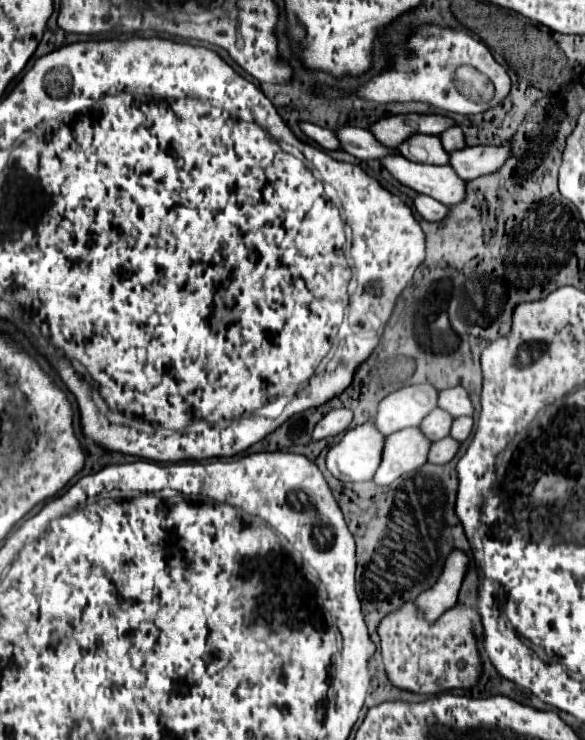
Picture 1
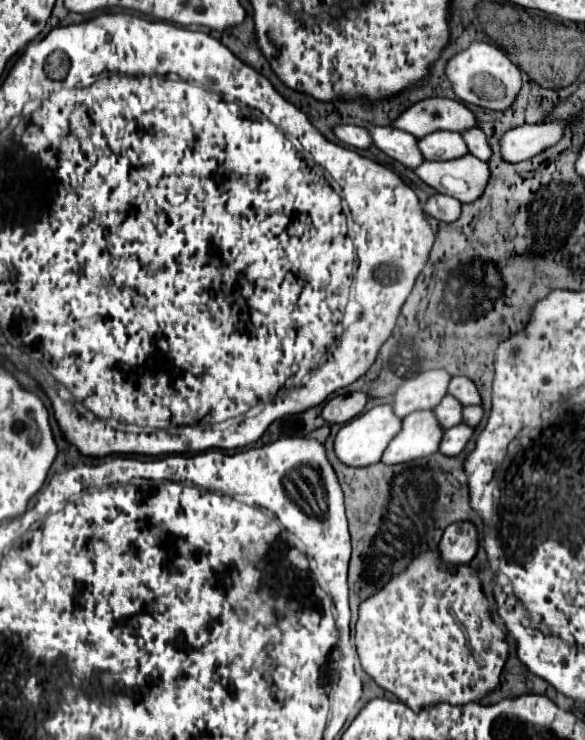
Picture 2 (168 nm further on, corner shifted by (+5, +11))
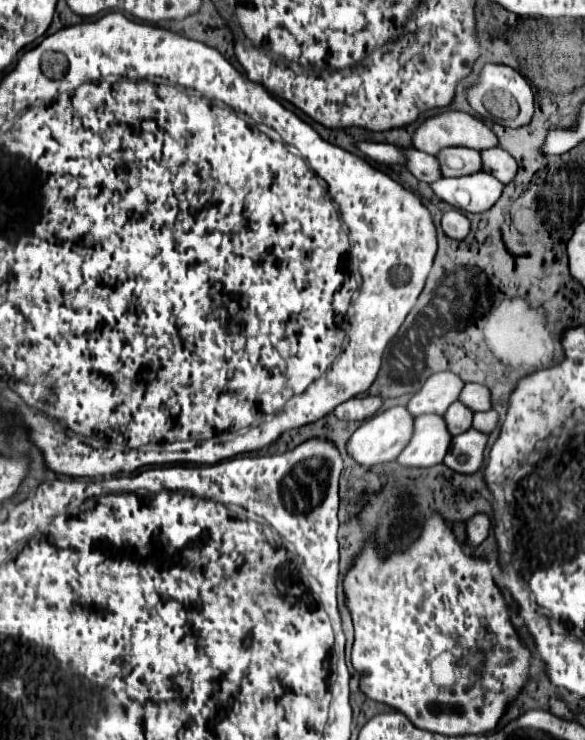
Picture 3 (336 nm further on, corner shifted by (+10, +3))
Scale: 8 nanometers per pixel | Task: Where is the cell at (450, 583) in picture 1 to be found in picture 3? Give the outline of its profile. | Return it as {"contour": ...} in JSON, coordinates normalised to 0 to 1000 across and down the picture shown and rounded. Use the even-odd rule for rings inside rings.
{"contour":[[[815,695],[815,697],[809,697],[809,700],[798,705],[798,730],[802,730],[802,735],[805,735],[805,738],[822,735],[822,732],[832,727],[836,714],[839,714],[836,695]]]}

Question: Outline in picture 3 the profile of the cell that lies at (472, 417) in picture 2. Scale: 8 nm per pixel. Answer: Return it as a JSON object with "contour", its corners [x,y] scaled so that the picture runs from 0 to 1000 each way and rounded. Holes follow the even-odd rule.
{"contour":[[[832,554],[832,557],[815,557],[809,565],[809,578],[819,584],[843,584],[853,573],[853,559],[846,554]]]}

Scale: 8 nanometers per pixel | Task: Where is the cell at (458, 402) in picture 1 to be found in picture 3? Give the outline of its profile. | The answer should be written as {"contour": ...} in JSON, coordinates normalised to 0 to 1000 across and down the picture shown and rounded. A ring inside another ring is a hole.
{"contour":[[[795,519],[785,541],[802,549],[809,557],[836,554],[839,551],[839,530],[826,519]]]}

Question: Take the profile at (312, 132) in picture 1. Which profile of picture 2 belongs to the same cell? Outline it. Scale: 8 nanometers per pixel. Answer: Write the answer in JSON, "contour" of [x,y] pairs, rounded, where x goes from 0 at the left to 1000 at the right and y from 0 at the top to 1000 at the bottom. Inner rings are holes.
{"contour":[[[571,170],[568,173],[571,184],[578,189],[585,189],[588,195],[595,197],[605,197],[605,200],[629,200],[636,192],[632,192],[632,184],[622,173],[612,173],[612,170]]]}

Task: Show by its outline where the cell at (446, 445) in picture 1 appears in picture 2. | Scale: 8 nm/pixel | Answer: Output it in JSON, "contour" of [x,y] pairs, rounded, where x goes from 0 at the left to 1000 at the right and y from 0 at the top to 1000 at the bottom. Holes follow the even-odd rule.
{"contour":[[[797,573],[773,576],[769,581],[759,584],[749,611],[762,614],[762,616],[779,616],[779,614],[786,614],[793,608],[797,597],[803,595],[803,589],[807,589],[807,578],[803,576],[797,576]]]}

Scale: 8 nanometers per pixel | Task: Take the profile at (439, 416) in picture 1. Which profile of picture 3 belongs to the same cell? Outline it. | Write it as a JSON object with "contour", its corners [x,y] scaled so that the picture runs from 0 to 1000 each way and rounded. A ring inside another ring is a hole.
{"contour":[[[774,543],[768,549],[768,554],[757,559],[757,565],[761,565],[764,578],[768,578],[768,584],[774,589],[798,584],[805,578],[805,573],[809,573],[809,557],[788,543]]]}

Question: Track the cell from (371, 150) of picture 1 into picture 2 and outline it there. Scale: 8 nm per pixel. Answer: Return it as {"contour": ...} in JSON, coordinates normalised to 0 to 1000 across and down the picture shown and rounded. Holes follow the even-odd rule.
{"contour":[[[636,170],[629,173],[629,178],[636,184],[636,195],[670,216],[680,216],[697,227],[711,227],[725,216],[718,203],[711,200],[711,186],[697,178],[667,170]]]}

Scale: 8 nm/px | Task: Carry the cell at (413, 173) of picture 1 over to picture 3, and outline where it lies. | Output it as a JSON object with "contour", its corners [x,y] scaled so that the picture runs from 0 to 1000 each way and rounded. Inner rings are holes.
{"contour":[[[832,232],[788,241],[754,241],[737,249],[740,259],[791,286],[829,286],[856,265],[863,249]]]}

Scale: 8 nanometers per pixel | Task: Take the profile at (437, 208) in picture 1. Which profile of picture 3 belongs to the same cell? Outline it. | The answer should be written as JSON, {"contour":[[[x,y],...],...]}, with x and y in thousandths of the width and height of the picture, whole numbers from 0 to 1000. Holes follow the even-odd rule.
{"contour":[[[768,284],[757,289],[754,308],[764,319],[771,319],[778,324],[791,324],[802,316],[805,303],[802,303],[802,295],[788,284]]]}

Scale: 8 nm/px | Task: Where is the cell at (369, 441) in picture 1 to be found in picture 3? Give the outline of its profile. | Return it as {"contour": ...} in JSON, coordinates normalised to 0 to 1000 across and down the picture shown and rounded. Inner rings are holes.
{"contour":[[[672,549],[658,557],[648,557],[634,565],[627,565],[607,586],[593,597],[593,611],[621,630],[641,630],[641,627],[658,627],[675,622],[685,614],[685,605],[699,600],[706,589],[706,562],[699,562],[699,554],[692,549]]]}

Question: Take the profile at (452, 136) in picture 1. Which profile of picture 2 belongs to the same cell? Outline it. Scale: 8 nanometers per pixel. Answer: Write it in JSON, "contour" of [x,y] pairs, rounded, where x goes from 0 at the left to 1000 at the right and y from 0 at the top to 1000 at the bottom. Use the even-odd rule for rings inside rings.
{"contour":[[[800,173],[797,178],[786,178],[790,189],[797,189],[797,197],[800,197],[800,205],[821,216],[834,216],[841,203],[831,192],[831,184],[821,173]]]}

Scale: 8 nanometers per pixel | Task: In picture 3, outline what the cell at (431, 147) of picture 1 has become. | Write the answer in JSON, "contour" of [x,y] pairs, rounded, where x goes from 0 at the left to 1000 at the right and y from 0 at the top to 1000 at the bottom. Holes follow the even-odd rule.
{"contour":[[[761,200],[747,208],[757,238],[802,238],[822,232],[822,208],[805,200]]]}

